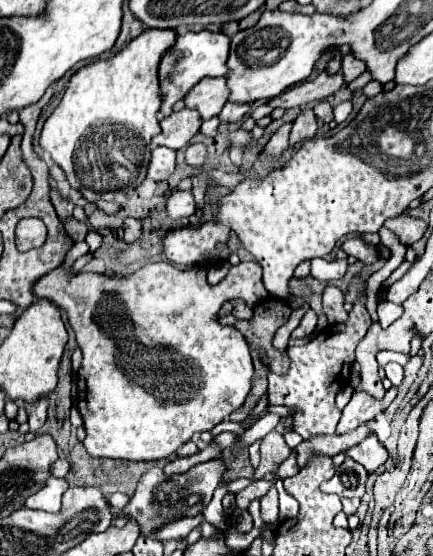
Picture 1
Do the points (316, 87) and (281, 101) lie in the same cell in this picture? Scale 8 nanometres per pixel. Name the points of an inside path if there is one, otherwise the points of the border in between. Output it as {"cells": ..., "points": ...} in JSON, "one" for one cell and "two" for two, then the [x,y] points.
{"cells":"one","points":[[299,96]]}

